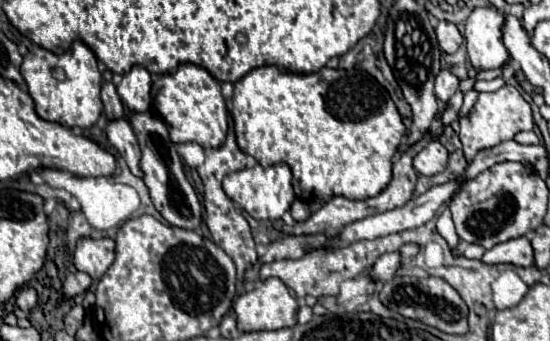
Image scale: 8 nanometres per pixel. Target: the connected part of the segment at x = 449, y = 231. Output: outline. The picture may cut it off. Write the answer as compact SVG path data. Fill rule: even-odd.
M442 212L442 214L438 216L436 228L438 228L438 234L448 242L452 254L454 254L454 256L460 256L460 252L458 252L458 242L460 242L460 238L458 238L456 232L454 232L454 224L452 224L452 218L450 218L450 212Z

